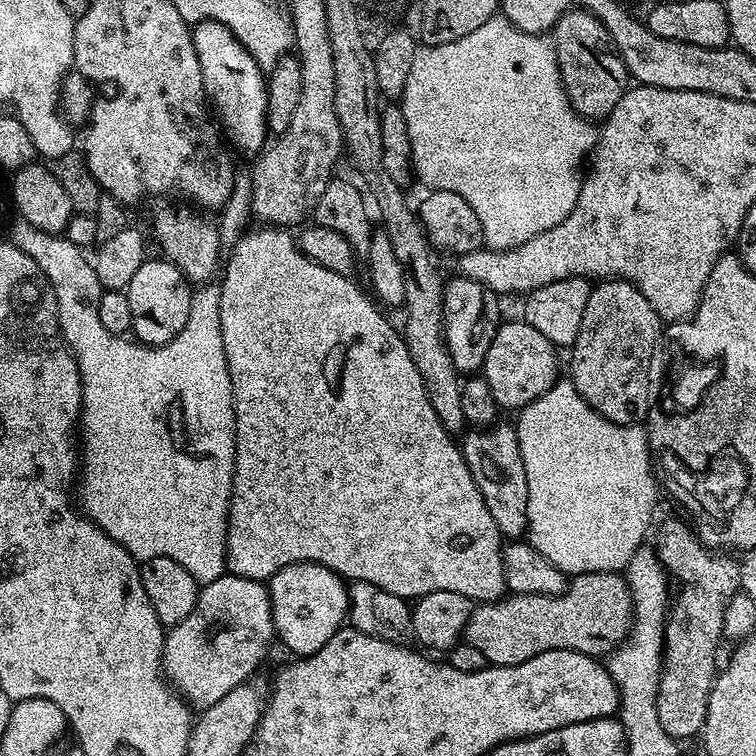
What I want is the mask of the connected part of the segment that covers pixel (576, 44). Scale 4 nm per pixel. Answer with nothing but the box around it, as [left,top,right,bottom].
[554,8,630,122]

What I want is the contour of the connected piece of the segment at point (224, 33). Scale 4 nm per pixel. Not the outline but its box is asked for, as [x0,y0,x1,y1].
[192,20,268,156]

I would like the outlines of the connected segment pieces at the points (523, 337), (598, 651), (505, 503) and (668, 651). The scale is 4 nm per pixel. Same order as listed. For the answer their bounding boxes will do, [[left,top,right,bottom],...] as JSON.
[[482,318,561,410],[463,572,634,666],[462,422,528,541],[654,520,741,742]]

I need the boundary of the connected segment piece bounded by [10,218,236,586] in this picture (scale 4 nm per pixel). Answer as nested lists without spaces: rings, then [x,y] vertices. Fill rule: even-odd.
[[[19,218],[13,219],[10,239],[18,250],[30,254],[34,262],[38,262],[38,270],[46,274],[50,286],[54,290],[56,299],[56,317],[60,323],[60,332],[64,336],[68,349],[80,371],[82,382],[82,406],[80,407],[79,427],[84,427],[84,440],[82,436],[82,467],[78,472],[78,504],[85,516],[96,524],[114,542],[118,542],[138,562],[150,558],[170,558],[178,562],[178,566],[190,570],[190,578],[194,578],[197,585],[203,586],[214,582],[226,572],[226,538],[228,537],[228,507],[232,497],[232,475],[236,461],[236,411],[232,401],[232,383],[230,370],[226,362],[226,350],[222,342],[222,314],[220,313],[220,286],[216,282],[204,282],[192,293],[190,302],[190,318],[186,318],[186,326],[178,330],[174,338],[165,344],[142,344],[127,335],[115,336],[102,326],[98,318],[98,302],[100,301],[101,287],[98,274],[94,270],[91,259],[86,255],[85,249],[74,246],[67,235],[54,232],[43,232],[30,222]]]

